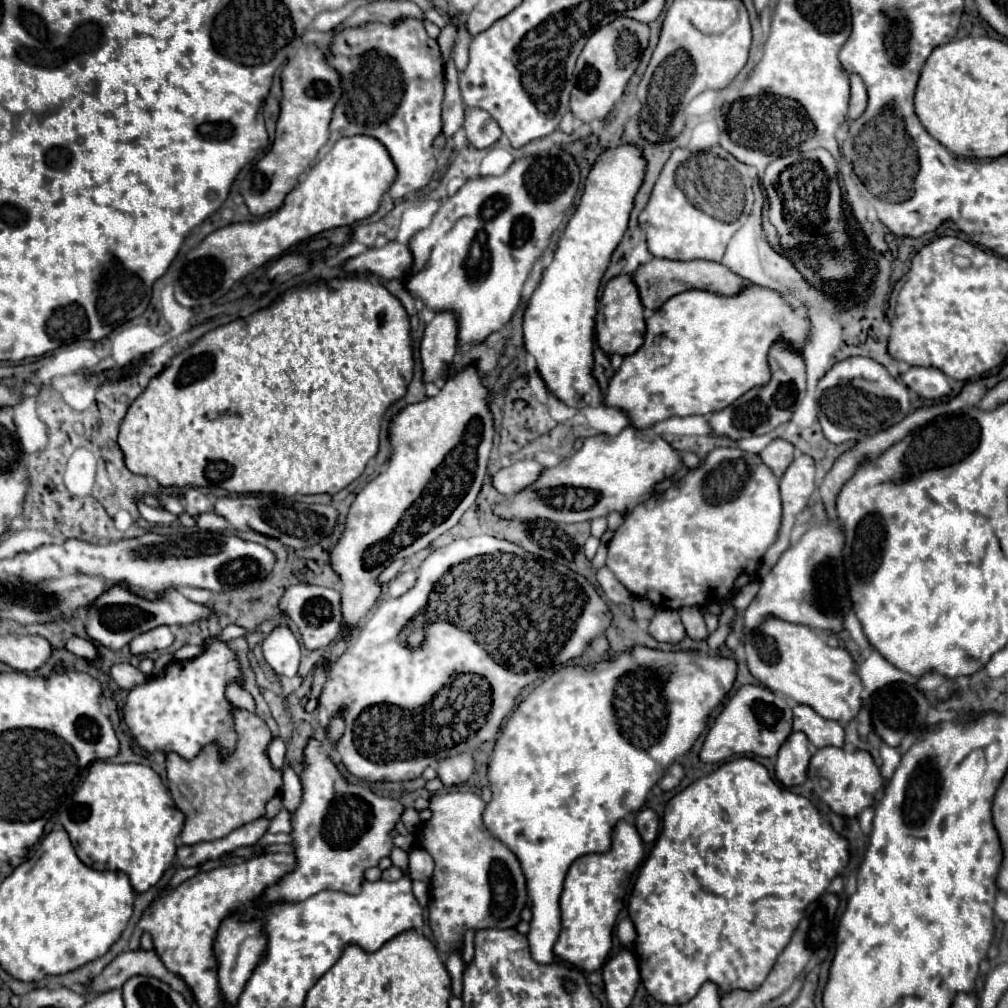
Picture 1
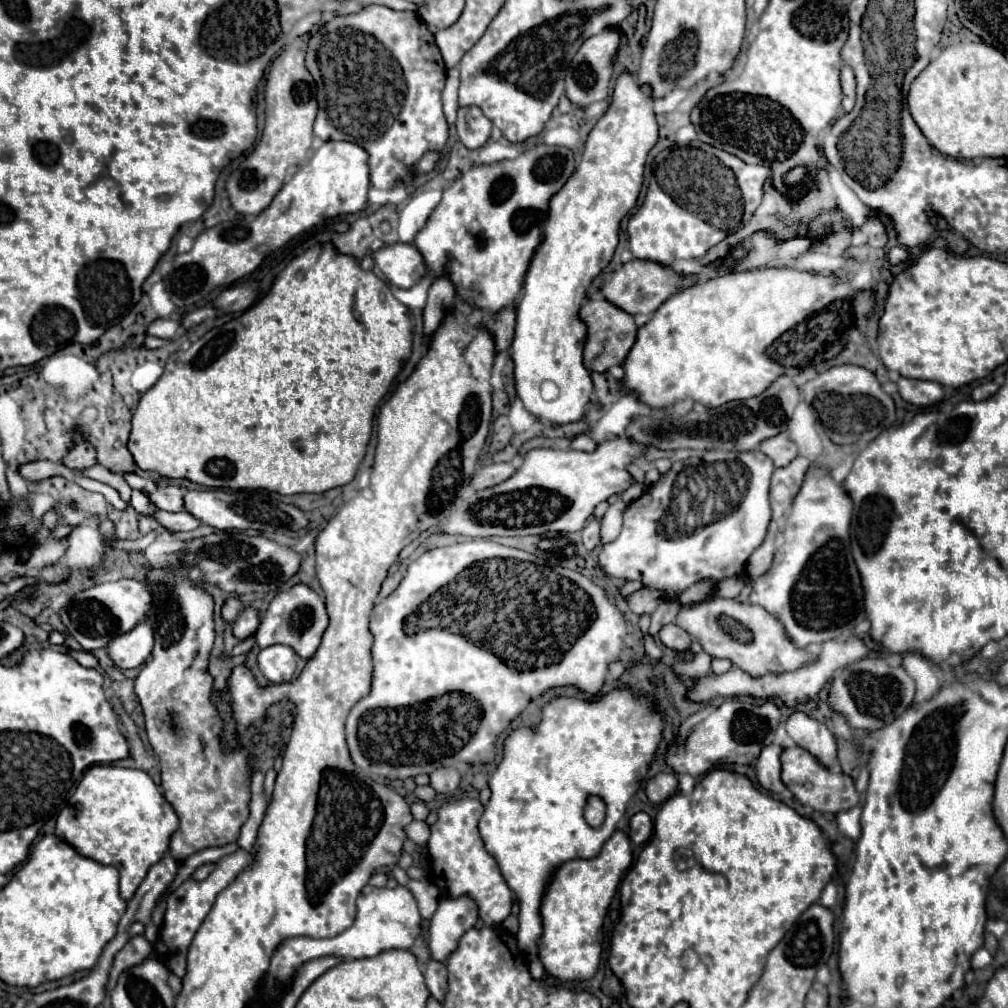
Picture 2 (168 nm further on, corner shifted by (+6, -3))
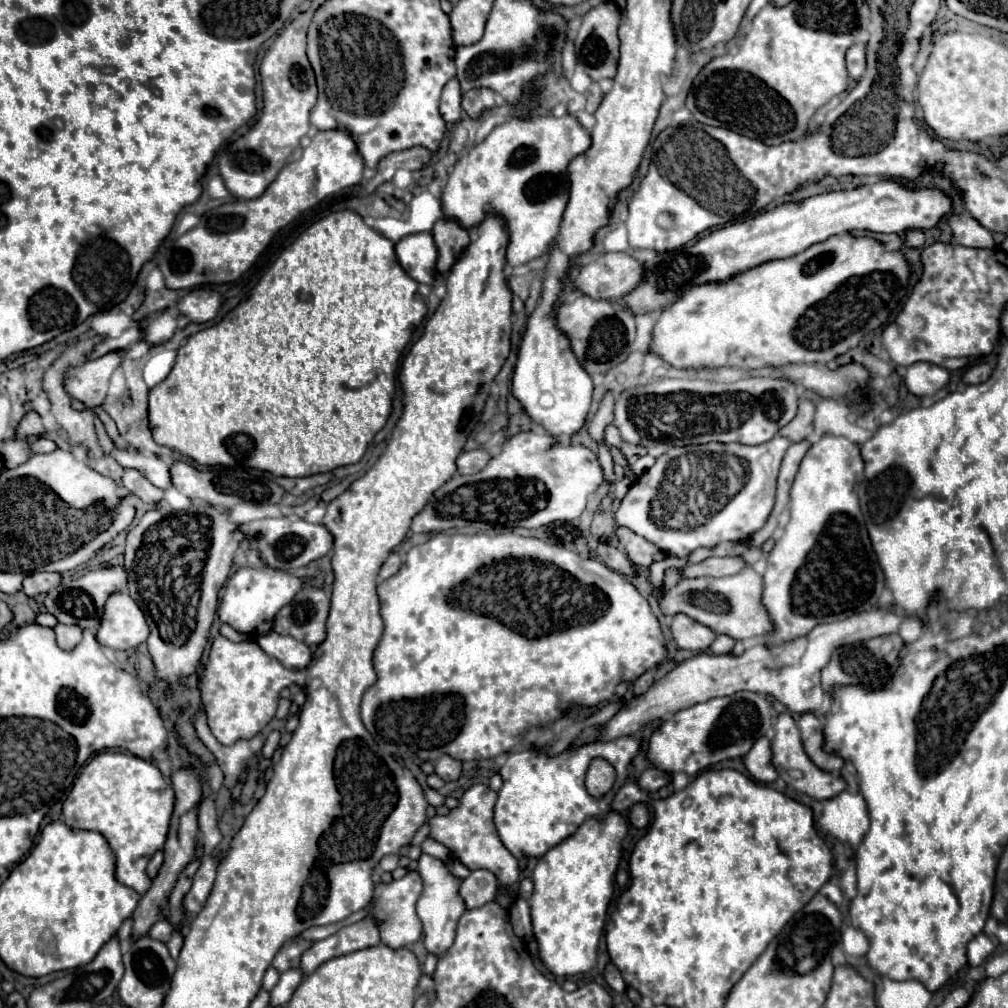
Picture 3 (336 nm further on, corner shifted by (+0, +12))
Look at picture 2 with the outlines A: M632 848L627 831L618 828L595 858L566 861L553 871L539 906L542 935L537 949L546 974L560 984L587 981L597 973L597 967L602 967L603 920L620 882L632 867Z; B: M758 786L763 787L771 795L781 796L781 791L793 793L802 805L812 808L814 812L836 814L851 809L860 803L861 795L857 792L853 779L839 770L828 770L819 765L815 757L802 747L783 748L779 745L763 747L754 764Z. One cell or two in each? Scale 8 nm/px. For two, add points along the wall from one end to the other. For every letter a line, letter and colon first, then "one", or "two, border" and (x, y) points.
A: one
B: two, border (784, 749), (779, 757), (780, 781), (786, 790)

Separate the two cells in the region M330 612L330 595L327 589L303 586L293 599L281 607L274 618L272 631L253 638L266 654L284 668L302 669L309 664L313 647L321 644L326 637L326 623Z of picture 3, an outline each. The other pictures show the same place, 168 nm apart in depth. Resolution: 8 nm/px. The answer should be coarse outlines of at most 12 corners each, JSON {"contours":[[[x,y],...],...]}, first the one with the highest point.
{"contours":[[[303,586],[272,631],[313,648],[326,637],[327,589]],[[274,631],[256,636],[284,668],[305,668],[313,648]]]}

